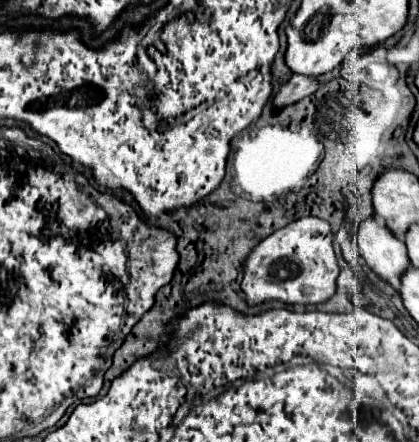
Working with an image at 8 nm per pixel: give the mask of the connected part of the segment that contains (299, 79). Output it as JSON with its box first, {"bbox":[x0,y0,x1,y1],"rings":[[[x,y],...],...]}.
{"bbox":[274,76,322,106],"rings":[[[292,76],[276,94],[274,98],[274,106],[286,106],[286,104],[294,104],[310,94],[314,94],[318,88],[322,86],[322,82],[318,78],[312,76]]]}

